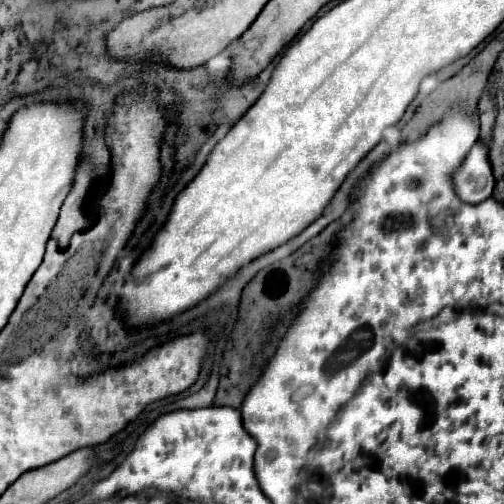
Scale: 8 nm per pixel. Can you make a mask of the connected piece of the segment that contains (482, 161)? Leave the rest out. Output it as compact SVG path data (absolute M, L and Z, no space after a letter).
M475 143L459 171L455 171L455 189L465 203L481 203L493 193L493 173L487 159L487 147Z

